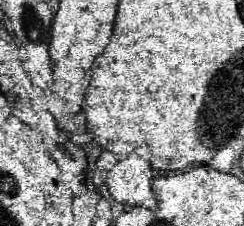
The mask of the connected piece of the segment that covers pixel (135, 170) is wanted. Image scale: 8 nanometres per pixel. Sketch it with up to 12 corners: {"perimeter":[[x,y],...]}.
{"perimeter":[[150,148],[106,170],[112,200],[156,208]]}

